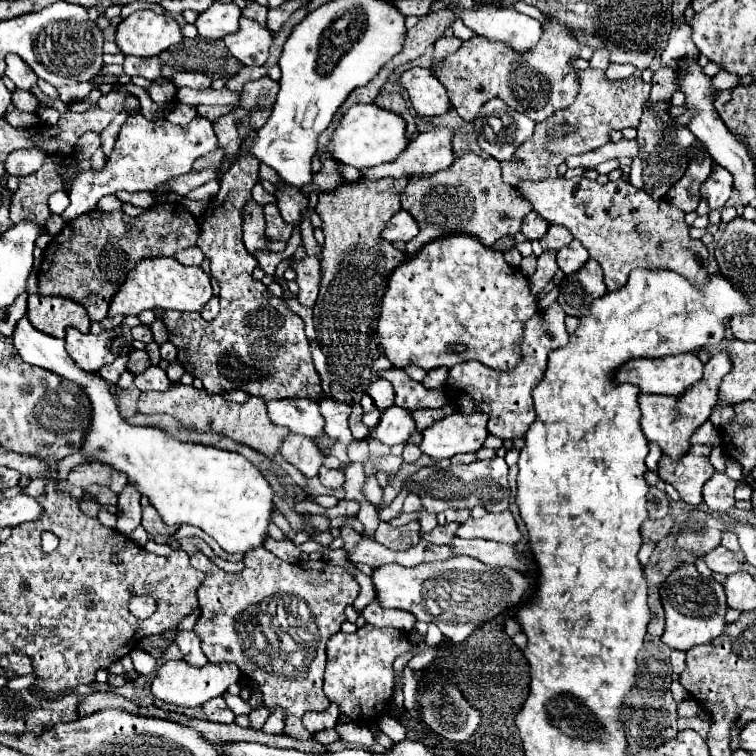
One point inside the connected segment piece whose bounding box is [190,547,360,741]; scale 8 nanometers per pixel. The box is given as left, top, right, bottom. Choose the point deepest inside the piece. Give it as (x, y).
(280, 643)

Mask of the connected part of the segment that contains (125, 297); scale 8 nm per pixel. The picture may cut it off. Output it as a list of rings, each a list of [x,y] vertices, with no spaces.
[[[148,257],[142,259],[120,285],[110,299],[108,317],[116,313],[138,315],[144,309],[176,309],[176,311],[200,311],[212,297],[210,277],[200,267],[180,265],[174,257]]]

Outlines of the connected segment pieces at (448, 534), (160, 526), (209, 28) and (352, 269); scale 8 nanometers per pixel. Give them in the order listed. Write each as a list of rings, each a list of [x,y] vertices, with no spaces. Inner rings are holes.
[[[448,523],[448,525],[444,525],[444,527],[438,525],[438,527],[432,529],[430,533],[422,533],[422,531],[420,531],[420,537],[426,539],[428,543],[432,543],[432,545],[448,545],[450,539],[454,537],[456,527],[458,527],[458,523]]]
[[[152,505],[144,507],[142,511],[142,527],[150,535],[172,535],[178,529],[178,527],[168,527],[166,523],[160,523],[160,515],[156,515],[156,509]]]
[[[214,3],[208,11],[198,15],[194,27],[200,37],[222,39],[224,35],[236,31],[240,15],[242,13],[236,3]]]
[[[366,177],[356,183],[342,183],[334,191],[318,195],[316,213],[322,217],[322,231],[326,243],[320,255],[322,283],[320,295],[314,305],[316,341],[320,343],[328,371],[332,375],[332,399],[350,401],[352,415],[348,419],[354,439],[366,439],[368,427],[362,423],[360,397],[370,385],[370,365],[380,357],[376,339],[376,321],[380,317],[380,299],[388,287],[388,275],[406,261],[406,255],[384,243],[380,231],[400,211],[400,193],[406,189],[408,179],[384,177],[368,181]]]

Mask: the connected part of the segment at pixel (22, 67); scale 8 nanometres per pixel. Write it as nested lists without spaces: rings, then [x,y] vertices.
[[[6,55],[6,75],[16,83],[18,89],[30,91],[30,87],[38,81],[38,77],[34,75],[34,71],[24,63],[24,59],[20,59],[18,55]]]

